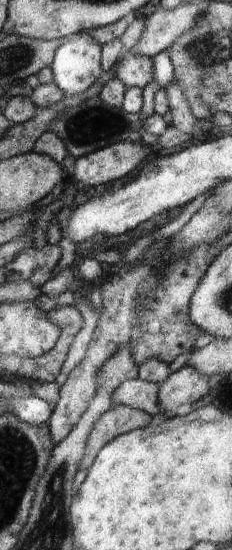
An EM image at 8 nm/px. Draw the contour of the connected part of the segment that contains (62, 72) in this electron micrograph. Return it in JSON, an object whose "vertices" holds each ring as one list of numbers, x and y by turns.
{"vertices":[[88,33,72,36,56,49,51,64,53,81,64,95,86,93,102,77,102,52,102,45]]}

